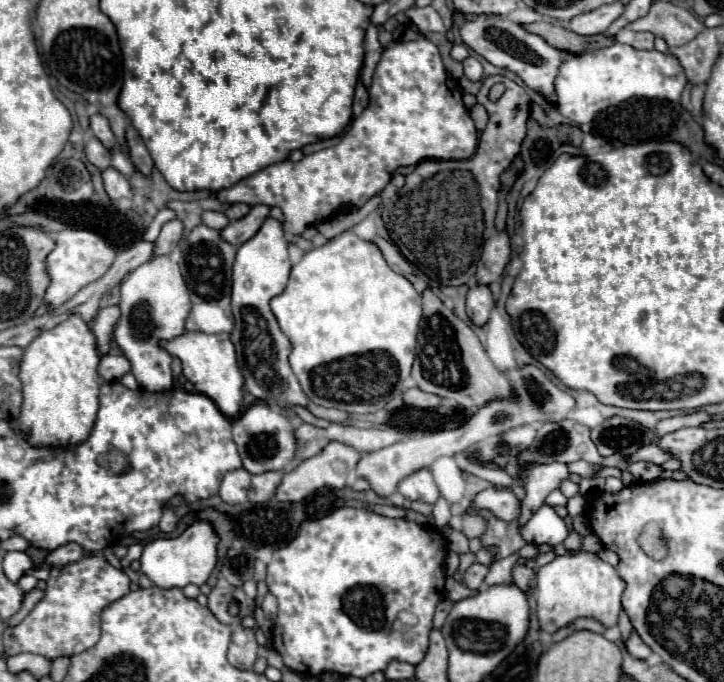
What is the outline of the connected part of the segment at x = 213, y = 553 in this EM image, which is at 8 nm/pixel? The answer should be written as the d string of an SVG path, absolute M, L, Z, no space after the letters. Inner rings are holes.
M196 520L178 538L156 538L148 542L140 556L140 570L160 588L184 588L186 584L202 586L218 562L218 542L220 538L214 526L208 520Z

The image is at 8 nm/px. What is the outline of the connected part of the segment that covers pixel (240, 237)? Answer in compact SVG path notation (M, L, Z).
M262 204L254 206L244 218L234 220L226 228L222 228L220 230L220 238L224 242L230 242L232 246L238 248L240 244L244 244L246 240L250 240L258 232L258 228L262 226L262 222L268 216L268 212L270 212L268 206L262 206Z

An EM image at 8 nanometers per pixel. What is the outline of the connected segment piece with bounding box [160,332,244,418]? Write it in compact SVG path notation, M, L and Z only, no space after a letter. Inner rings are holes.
M184 332L172 340L162 340L160 348L182 362L182 372L188 382L194 384L196 392L208 396L222 414L228 418L238 416L242 402L242 374L238 370L234 344L228 334L206 334L206 332Z

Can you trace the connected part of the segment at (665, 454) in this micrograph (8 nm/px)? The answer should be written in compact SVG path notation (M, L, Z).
M642 446L636 454L632 454L632 460L646 460L646 462L656 462L656 464L664 464L666 460L674 458L672 452L662 450L660 446Z

